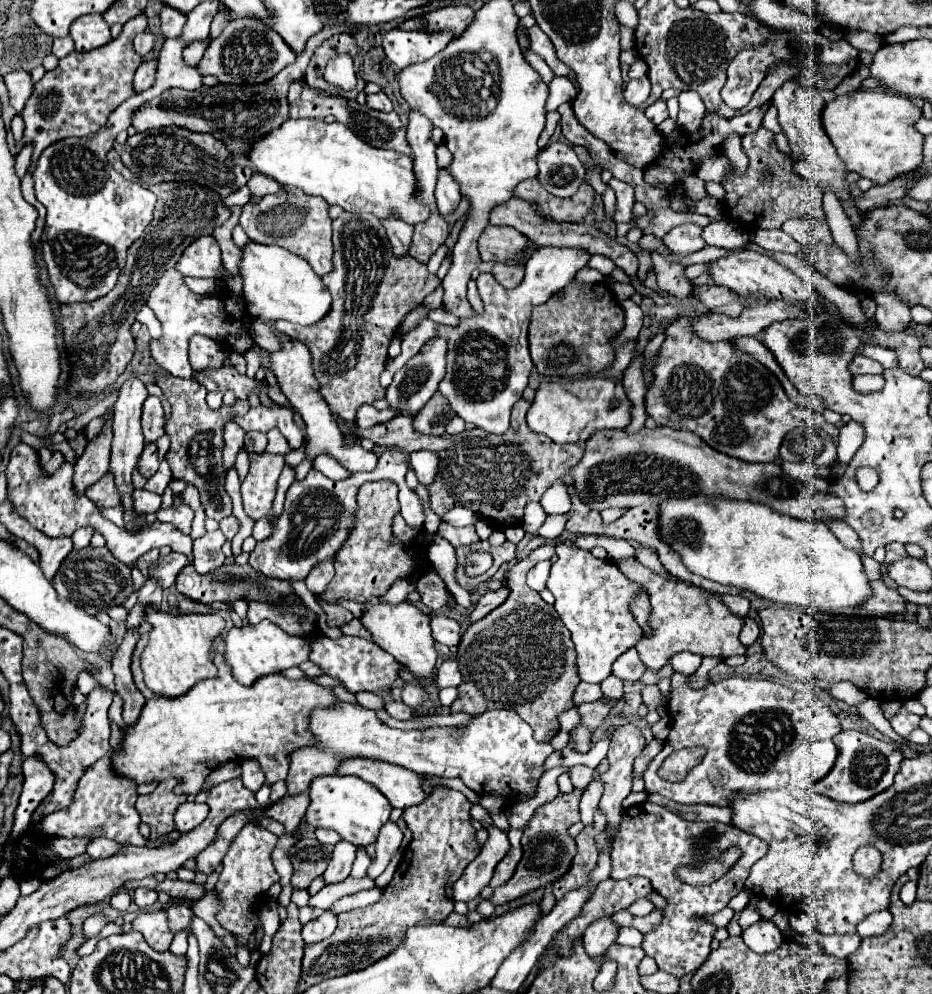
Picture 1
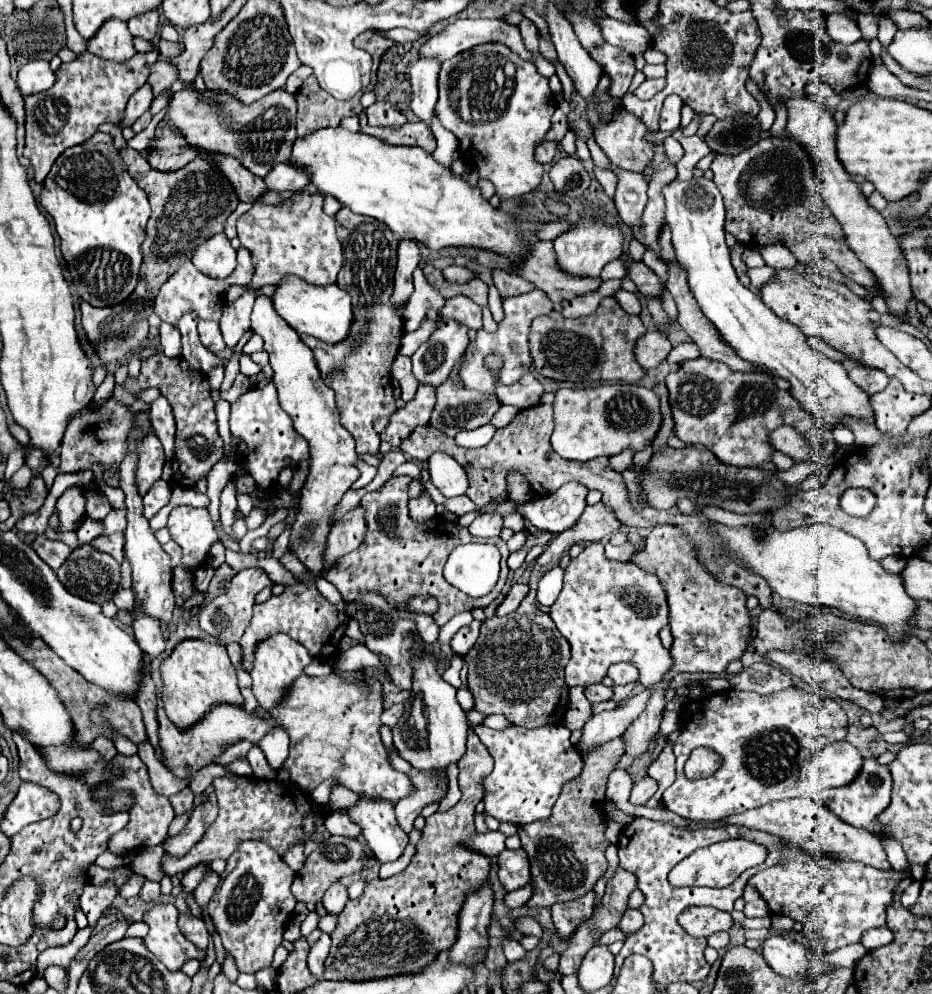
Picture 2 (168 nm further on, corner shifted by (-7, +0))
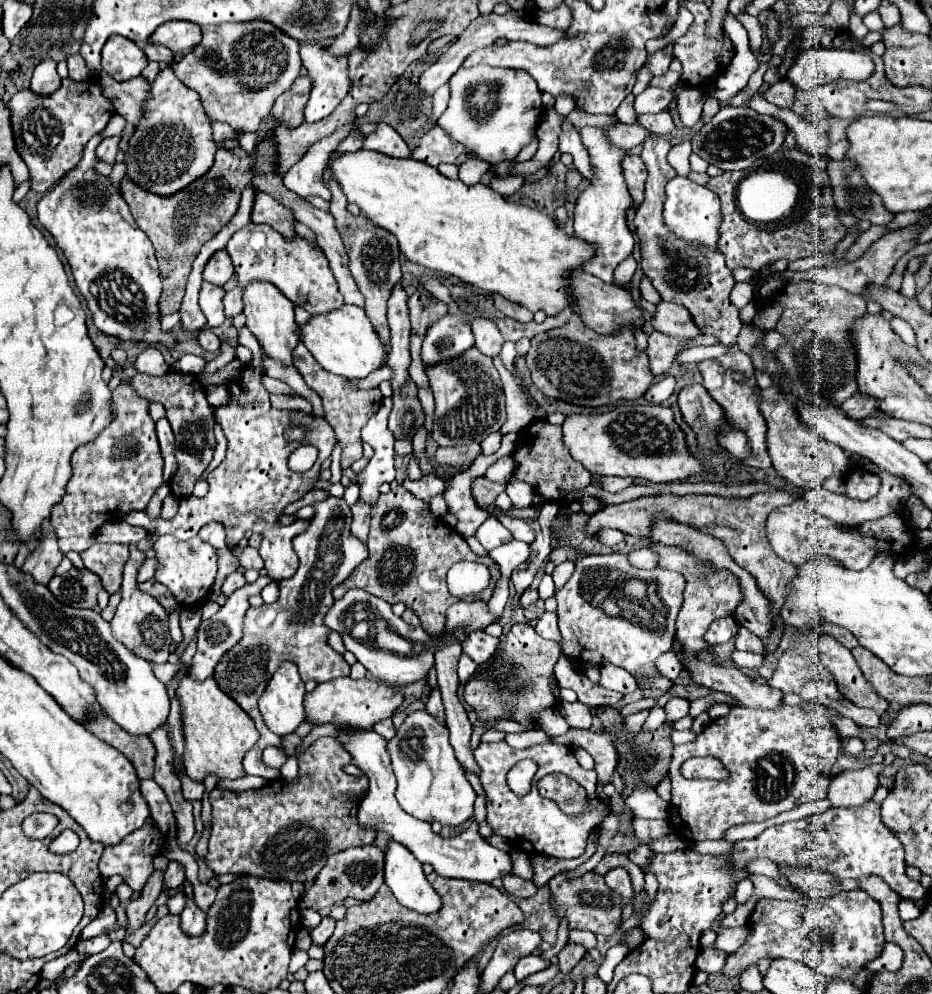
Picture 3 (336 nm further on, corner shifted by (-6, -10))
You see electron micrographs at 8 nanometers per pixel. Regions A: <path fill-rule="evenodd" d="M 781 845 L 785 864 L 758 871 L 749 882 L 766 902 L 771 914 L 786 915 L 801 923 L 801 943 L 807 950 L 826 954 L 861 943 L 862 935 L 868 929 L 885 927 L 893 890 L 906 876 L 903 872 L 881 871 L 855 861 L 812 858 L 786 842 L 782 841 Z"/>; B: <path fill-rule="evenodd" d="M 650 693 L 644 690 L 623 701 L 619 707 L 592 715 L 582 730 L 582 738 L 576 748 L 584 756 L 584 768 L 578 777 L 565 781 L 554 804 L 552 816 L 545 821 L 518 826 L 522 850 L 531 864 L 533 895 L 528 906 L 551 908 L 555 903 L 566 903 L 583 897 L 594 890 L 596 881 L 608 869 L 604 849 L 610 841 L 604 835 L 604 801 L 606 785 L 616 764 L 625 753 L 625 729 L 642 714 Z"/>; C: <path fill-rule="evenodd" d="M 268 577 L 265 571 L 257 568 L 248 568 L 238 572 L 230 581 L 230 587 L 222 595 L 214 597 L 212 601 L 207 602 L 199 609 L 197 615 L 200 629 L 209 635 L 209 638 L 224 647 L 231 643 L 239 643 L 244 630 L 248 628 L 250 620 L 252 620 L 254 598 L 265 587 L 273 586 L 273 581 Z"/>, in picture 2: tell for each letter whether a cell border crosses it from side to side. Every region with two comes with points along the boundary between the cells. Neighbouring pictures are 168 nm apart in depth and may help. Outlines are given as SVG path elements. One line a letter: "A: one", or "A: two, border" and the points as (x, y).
A: one
B: two, border (622, 736), (616, 736), (606, 742), (593, 744), (585, 751), (585, 756)
C: one

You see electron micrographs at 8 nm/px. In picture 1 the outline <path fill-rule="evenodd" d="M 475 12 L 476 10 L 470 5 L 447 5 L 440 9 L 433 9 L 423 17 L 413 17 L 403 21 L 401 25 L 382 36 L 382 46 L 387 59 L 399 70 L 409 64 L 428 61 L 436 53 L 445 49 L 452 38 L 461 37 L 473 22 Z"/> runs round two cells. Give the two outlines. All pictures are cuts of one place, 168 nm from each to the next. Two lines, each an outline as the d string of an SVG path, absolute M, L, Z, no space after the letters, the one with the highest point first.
M447 5L433 9L423 17L413 17L403 21L397 28L404 31L421 31L422 33L452 34L452 38L461 37L465 29L471 25L476 10L470 5Z
M393 28L382 36L382 46L391 64L400 69L406 65L428 61L436 53L445 49L452 39L452 34L422 33Z

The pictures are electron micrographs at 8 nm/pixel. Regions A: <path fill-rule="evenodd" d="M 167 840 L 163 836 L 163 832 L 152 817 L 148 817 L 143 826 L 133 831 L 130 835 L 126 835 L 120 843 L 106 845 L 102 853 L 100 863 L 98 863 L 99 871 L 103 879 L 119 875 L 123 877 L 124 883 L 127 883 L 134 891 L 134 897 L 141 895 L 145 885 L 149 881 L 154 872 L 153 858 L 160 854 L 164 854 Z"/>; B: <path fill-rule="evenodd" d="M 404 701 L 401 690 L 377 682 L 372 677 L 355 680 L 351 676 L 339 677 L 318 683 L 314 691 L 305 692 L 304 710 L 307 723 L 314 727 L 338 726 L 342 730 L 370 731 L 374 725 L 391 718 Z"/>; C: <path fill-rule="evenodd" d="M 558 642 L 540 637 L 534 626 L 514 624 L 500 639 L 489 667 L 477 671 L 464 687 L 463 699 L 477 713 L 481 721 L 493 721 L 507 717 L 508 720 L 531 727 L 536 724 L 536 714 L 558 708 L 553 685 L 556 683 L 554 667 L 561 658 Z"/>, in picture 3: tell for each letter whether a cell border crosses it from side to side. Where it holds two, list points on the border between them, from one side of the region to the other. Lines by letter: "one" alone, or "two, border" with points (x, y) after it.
A: one
B: one
C: one

